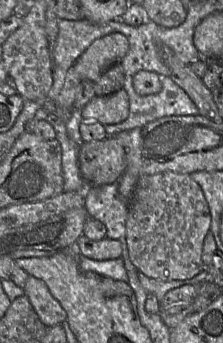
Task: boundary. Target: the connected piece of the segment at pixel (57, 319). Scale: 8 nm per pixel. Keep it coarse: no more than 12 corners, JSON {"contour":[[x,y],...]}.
{"contour":[[29,276],[25,296],[44,325],[67,313],[46,283]]}

